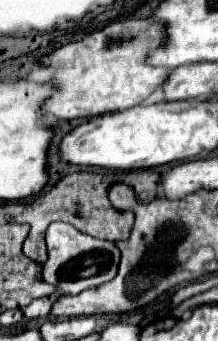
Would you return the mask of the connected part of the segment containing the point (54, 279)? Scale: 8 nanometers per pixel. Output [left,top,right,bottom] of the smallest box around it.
[23,223,119,319]

